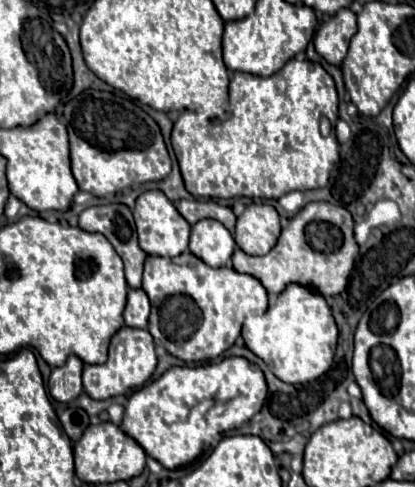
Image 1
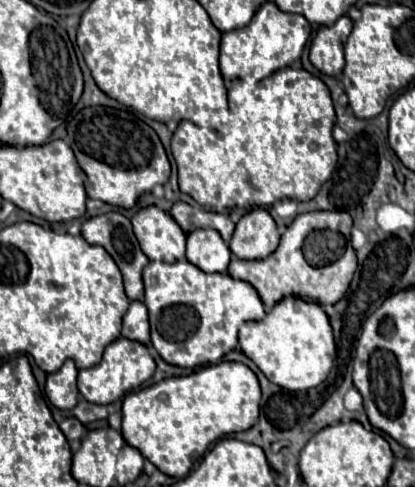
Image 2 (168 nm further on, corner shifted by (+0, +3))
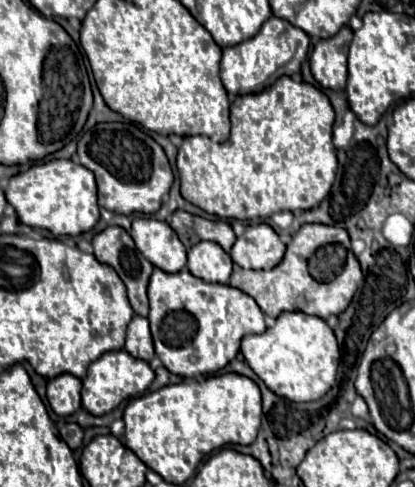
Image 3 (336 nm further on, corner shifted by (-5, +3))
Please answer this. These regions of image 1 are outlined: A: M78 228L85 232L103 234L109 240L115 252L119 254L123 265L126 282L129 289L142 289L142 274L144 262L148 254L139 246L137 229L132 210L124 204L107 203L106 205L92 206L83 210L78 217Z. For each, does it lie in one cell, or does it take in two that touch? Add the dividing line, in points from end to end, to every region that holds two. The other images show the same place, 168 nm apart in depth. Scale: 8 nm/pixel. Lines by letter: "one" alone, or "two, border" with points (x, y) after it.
A: one

